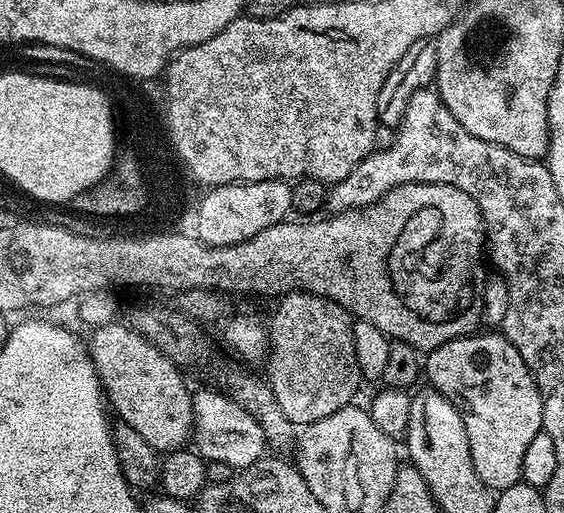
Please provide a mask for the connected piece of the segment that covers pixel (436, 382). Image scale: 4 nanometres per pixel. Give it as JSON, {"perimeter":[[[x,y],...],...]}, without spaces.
{"perimeter":[[[469,333],[427,352],[427,382],[458,409],[470,441],[474,473],[494,493],[521,482],[522,456],[542,430],[542,397],[522,353],[502,333]]]}

